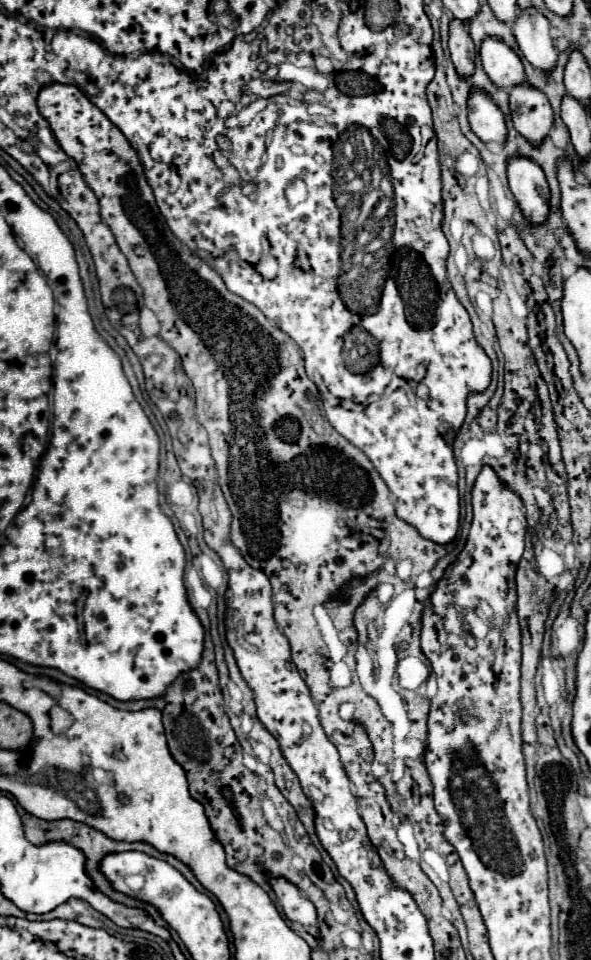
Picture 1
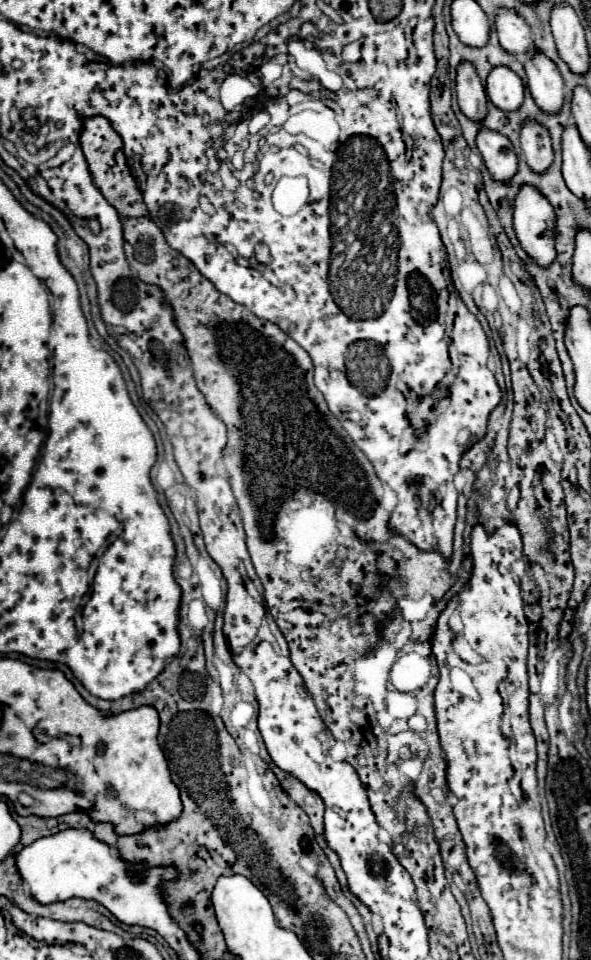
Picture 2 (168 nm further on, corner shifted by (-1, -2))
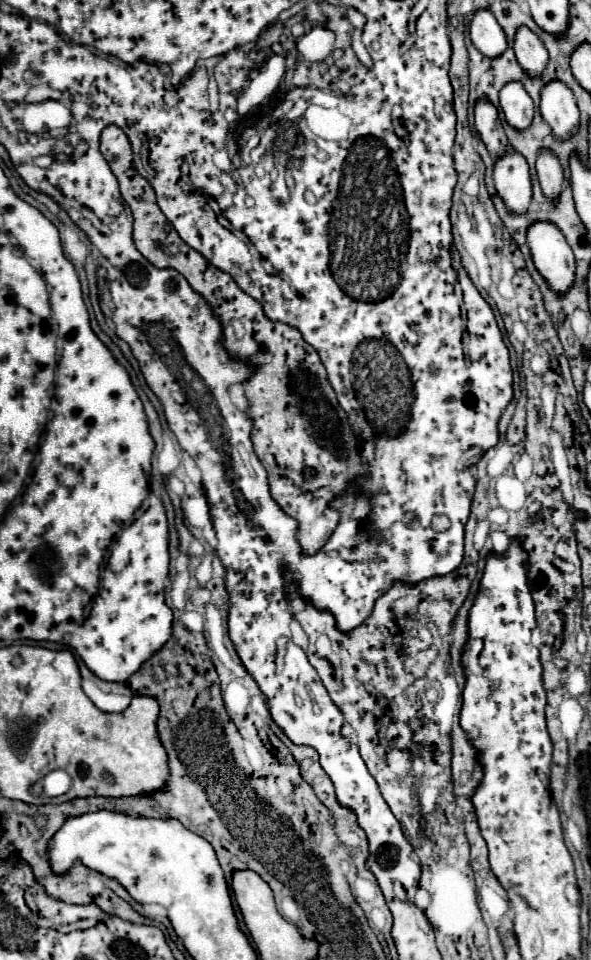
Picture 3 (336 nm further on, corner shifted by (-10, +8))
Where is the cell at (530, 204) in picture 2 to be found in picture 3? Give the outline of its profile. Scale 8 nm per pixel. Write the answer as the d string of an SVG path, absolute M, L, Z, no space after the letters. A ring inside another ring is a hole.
M535 222L527 230L527 242L533 264L551 290L557 294L571 290L571 282L575 282L575 258L563 234L549 222Z

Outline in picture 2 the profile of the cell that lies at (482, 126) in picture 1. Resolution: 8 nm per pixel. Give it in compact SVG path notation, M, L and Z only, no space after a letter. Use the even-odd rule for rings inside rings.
M480 128L476 136L476 144L494 180L508 180L516 174L518 168L516 154L510 140L506 140L506 136L490 128Z

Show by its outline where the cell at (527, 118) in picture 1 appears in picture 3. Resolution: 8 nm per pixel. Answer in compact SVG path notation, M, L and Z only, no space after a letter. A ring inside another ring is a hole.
M543 152L537 158L537 176L543 194L551 200L551 204L559 202L559 194L565 186L565 176L561 170L561 164L553 152Z

